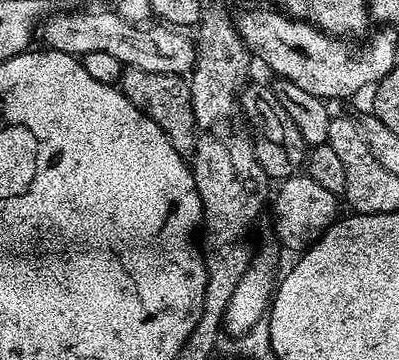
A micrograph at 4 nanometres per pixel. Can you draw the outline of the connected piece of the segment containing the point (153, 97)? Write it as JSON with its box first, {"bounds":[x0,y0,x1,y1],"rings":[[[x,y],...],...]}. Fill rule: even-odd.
{"bounds":[119,67,199,157],"rings":[[[126,67],[122,71],[119,87],[146,118],[163,130],[179,155],[192,157],[193,149],[199,143],[199,127],[196,116],[192,113],[189,80],[184,75],[147,73],[146,70]]]}

